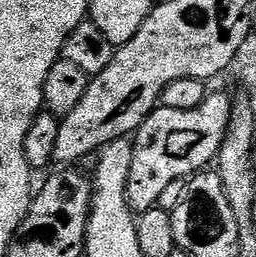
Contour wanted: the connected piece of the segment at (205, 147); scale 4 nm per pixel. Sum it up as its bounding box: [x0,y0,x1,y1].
[126,90,233,213]

